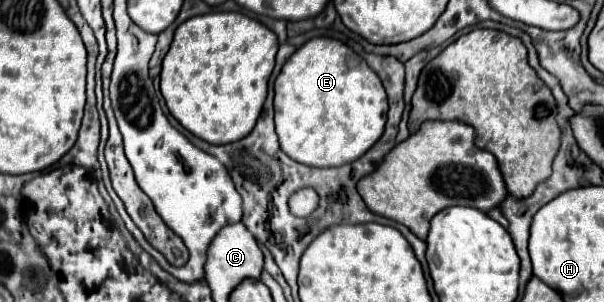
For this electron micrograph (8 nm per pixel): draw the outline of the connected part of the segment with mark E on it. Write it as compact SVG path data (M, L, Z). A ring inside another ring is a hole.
M313 37L283 65L275 79L275 129L281 149L313 167L339 167L359 159L383 133L387 95L365 59L331 37Z

